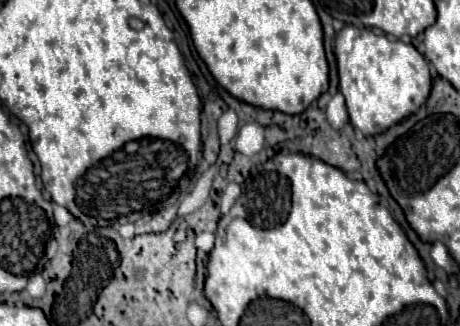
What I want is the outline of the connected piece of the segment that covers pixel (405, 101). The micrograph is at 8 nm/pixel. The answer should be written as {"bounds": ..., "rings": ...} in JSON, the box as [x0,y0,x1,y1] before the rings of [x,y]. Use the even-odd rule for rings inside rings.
{"bounds":[334,26,430,136],"rings":[[[344,26],[336,34],[334,54],[350,122],[366,136],[382,134],[392,124],[416,112],[430,96],[430,64],[412,44],[388,38],[386,34],[374,34],[366,28]]]}

